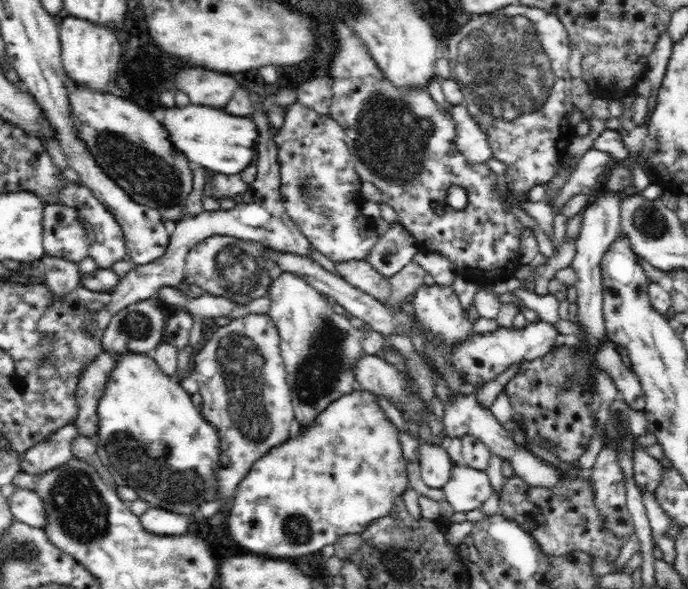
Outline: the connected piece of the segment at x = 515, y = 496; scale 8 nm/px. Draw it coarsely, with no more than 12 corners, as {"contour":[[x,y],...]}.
{"contour":[[513,474],[500,514],[544,555],[580,551],[613,563],[624,541],[601,528],[578,478],[534,488]]}

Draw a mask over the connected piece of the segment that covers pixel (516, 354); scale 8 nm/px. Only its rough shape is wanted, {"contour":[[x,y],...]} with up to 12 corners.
{"contour":[[545,321],[473,333],[450,361],[482,386],[556,347]]}

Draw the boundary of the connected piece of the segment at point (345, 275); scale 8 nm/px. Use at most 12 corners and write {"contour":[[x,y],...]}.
{"contour":[[365,260],[335,263],[352,286],[387,304],[391,284]]}

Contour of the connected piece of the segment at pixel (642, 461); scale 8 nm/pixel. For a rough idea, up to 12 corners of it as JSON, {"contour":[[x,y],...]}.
{"contour":[[636,446],[634,480],[642,491],[655,492],[664,476],[658,459]]}

